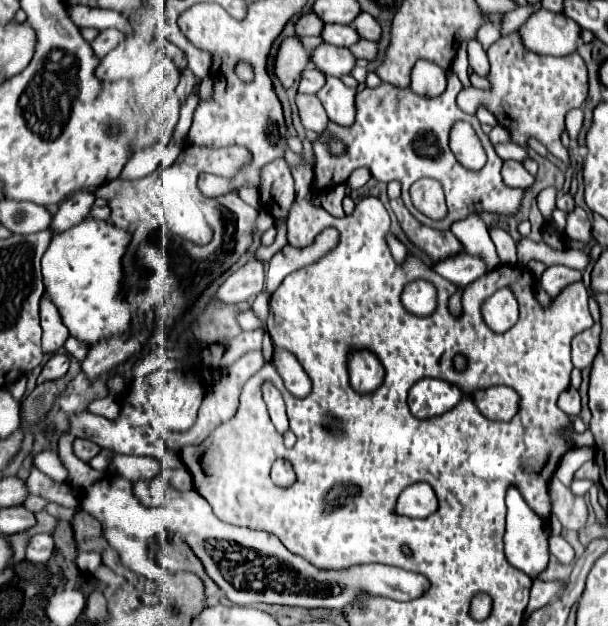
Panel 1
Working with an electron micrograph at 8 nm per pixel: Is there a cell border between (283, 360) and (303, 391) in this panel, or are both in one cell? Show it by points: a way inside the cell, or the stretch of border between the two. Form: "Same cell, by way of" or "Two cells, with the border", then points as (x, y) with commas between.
Same cell, by way of (303, 385)

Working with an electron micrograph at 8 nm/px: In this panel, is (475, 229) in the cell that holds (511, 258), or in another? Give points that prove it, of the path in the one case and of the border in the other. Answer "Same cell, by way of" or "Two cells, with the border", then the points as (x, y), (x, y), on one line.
Two cells, with the border (488, 227), (489, 236), (491, 237), (493, 244), (495, 245), (497, 256), (499, 256), (499, 260), (502, 263)

